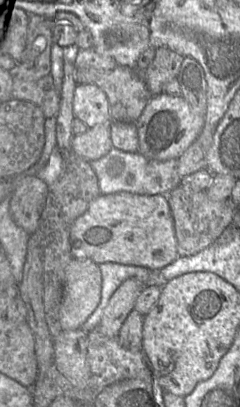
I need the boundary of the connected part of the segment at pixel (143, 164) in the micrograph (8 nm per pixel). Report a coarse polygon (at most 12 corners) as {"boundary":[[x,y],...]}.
{"boundary":[[112,148],[89,162],[100,194],[167,195],[177,160]]}

